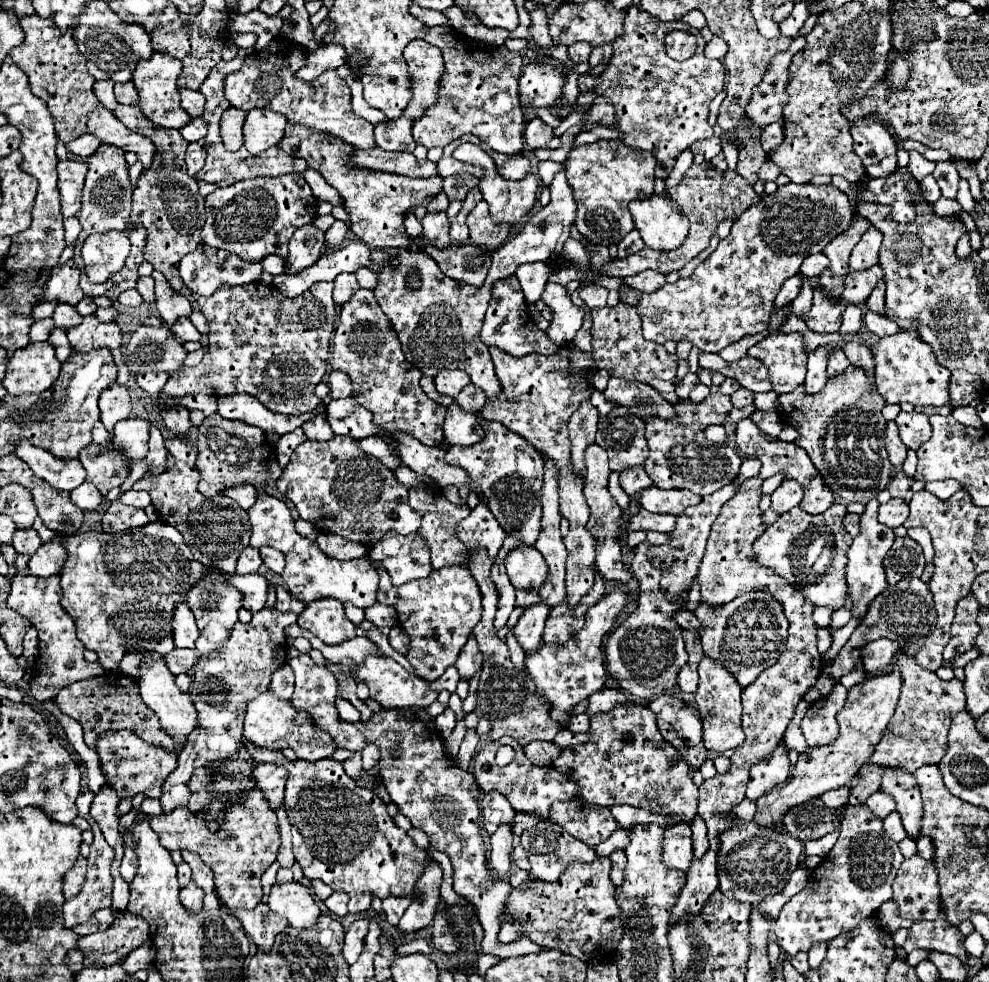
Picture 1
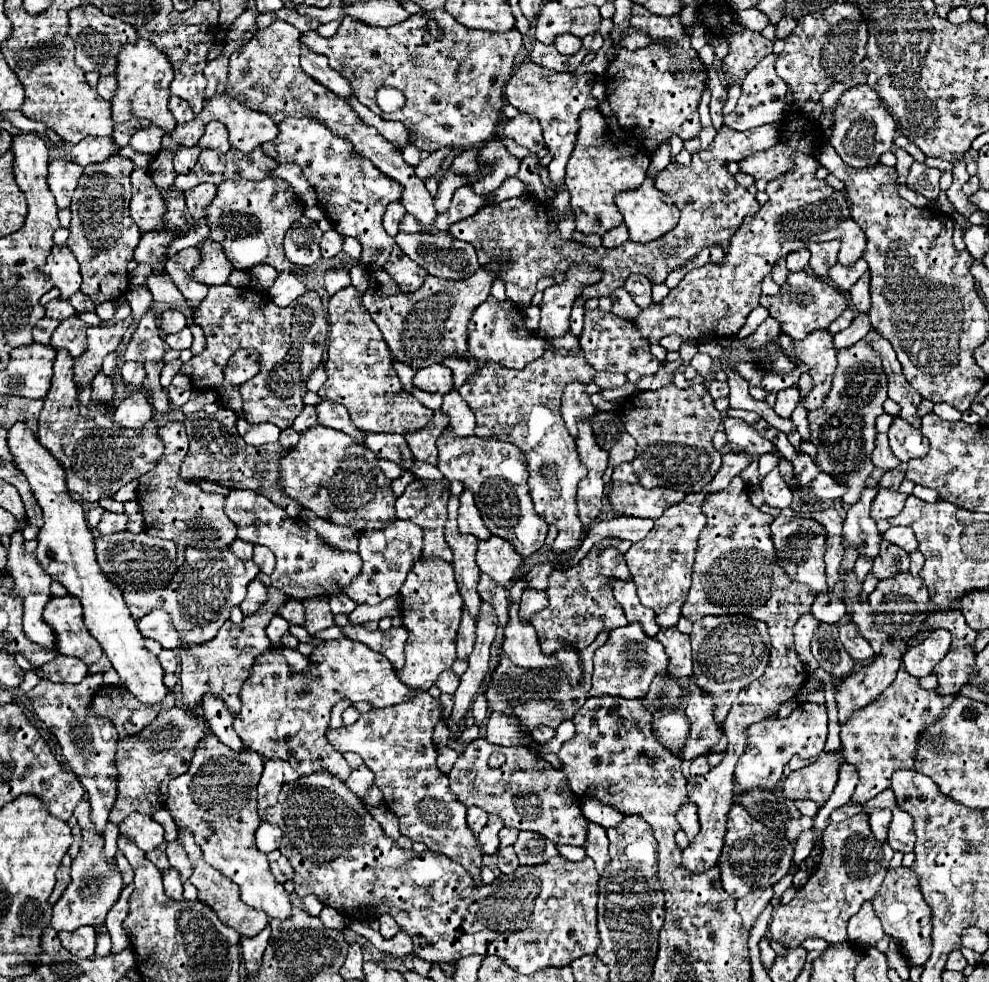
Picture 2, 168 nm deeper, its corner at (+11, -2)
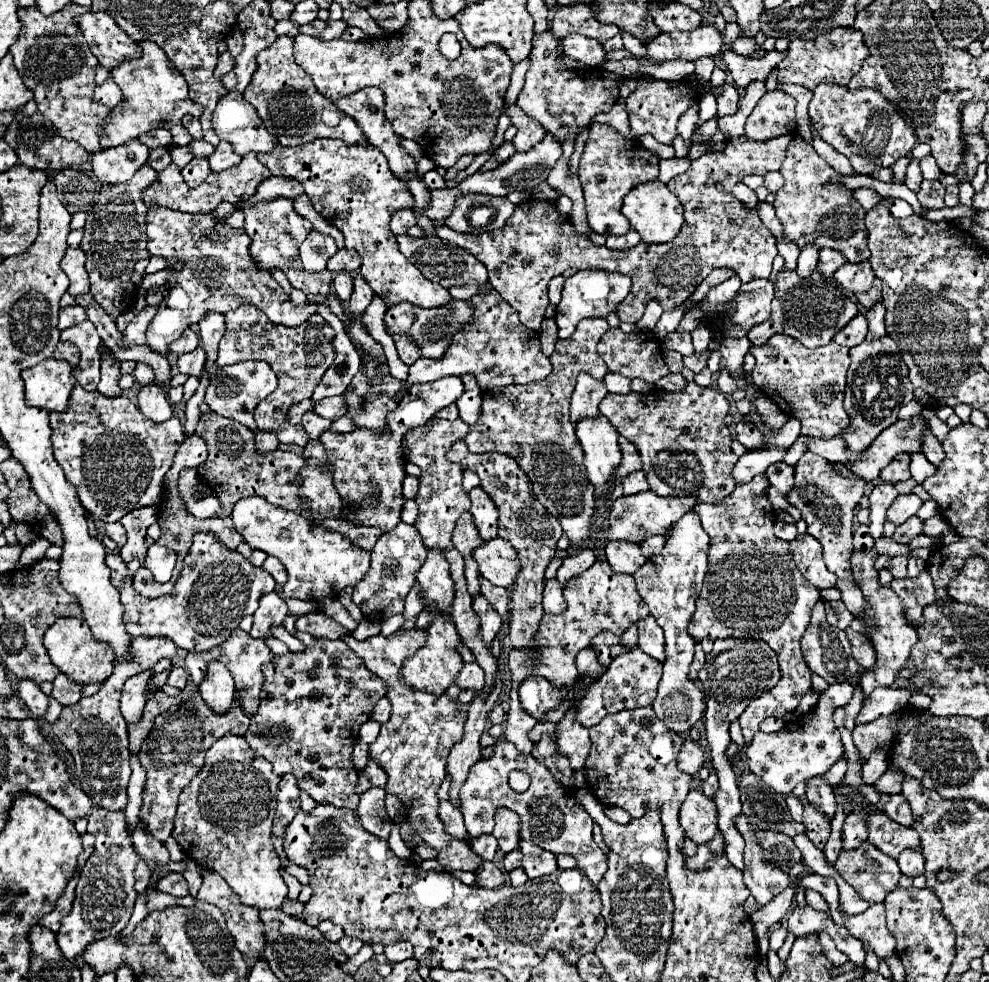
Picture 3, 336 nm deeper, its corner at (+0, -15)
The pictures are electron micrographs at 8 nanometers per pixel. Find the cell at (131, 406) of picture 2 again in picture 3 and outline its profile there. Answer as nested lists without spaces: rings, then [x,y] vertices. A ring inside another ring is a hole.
[[[150,384],[148,388],[140,388],[138,408],[154,424],[162,424],[164,420],[168,420],[172,416],[172,408],[166,400],[166,392],[158,384]]]

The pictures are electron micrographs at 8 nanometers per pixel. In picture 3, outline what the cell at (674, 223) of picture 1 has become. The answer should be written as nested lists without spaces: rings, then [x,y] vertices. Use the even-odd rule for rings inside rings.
[[[654,180],[652,184],[638,184],[626,198],[622,206],[622,214],[630,220],[632,228],[640,234],[642,242],[646,244],[664,244],[678,236],[682,224],[684,224],[684,210],[678,204],[678,198],[662,184],[660,180]]]

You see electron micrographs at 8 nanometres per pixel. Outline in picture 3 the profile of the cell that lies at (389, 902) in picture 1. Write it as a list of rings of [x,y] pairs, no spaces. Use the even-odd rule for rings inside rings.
[[[408,940],[388,944],[388,948],[384,950],[384,954],[386,954],[386,958],[390,962],[402,962],[406,958],[412,958],[412,944]]]

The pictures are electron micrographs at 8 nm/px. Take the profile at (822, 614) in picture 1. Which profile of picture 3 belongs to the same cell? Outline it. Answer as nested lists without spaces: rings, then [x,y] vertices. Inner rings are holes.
[[[842,600],[826,602],[826,616],[828,616],[828,624],[836,626],[840,630],[846,630],[852,622],[852,612],[848,612],[848,608],[842,604]]]

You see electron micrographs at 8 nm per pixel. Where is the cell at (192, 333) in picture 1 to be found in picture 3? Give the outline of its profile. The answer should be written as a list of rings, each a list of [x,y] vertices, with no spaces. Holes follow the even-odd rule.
[[[198,346],[196,350],[192,352],[186,352],[186,354],[180,354],[178,356],[178,370],[182,374],[192,374],[192,376],[200,376],[202,368],[206,364],[206,352]]]

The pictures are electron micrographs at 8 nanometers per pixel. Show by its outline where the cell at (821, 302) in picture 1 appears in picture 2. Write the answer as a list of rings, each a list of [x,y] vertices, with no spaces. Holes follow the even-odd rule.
[[[805,271],[789,273],[787,283],[781,285],[781,291],[773,297],[763,295],[759,303],[761,303],[761,307],[765,307],[769,311],[769,315],[773,319],[777,319],[781,323],[783,331],[791,339],[805,339],[815,329],[827,329],[849,307],[847,297],[841,291],[837,291],[833,285],[829,285]]]

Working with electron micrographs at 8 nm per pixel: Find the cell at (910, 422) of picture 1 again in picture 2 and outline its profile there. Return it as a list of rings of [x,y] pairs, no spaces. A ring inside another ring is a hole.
[[[895,417],[891,429],[889,429],[889,443],[899,461],[909,461],[915,457],[921,457],[929,451],[927,439],[921,435],[919,429],[911,427],[907,421]]]

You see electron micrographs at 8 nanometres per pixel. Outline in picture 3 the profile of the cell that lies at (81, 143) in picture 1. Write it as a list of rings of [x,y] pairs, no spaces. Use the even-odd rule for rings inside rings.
[[[132,140],[128,144],[92,154],[90,158],[92,172],[104,184],[128,182],[132,174],[146,162],[148,154],[150,150],[144,144],[140,144],[138,140]]]

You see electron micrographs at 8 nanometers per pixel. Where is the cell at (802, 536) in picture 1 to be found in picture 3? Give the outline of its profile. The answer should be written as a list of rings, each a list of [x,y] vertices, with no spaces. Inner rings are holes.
[[[798,534],[790,542],[790,552],[798,570],[812,586],[816,586],[818,590],[826,590],[836,584],[836,576],[828,572],[822,558],[822,546],[816,538],[812,538],[810,534]]]

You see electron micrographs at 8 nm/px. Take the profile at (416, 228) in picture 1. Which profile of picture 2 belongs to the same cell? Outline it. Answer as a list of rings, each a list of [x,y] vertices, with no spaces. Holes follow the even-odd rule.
[[[397,201],[397,203],[391,203],[389,207],[387,207],[387,211],[385,211],[385,215],[383,215],[383,227],[385,227],[385,231],[391,235],[391,237],[395,237],[397,235],[397,231],[399,231],[399,221],[401,221],[401,217],[405,215],[405,207]]]

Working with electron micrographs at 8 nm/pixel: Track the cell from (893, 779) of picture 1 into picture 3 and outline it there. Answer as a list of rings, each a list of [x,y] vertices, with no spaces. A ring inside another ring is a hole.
[[[906,848],[900,856],[898,856],[898,864],[900,864],[900,870],[902,874],[906,876],[918,876],[918,874],[924,874],[924,856],[920,850],[914,850],[914,848]]]

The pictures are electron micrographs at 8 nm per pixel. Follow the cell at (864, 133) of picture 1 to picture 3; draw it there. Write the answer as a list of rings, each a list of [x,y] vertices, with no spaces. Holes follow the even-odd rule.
[[[820,84],[810,100],[810,120],[816,134],[842,152],[858,174],[872,174],[878,168],[892,166],[916,144],[912,128],[900,118],[896,108],[884,100],[884,96],[868,88],[848,92],[844,86]]]

